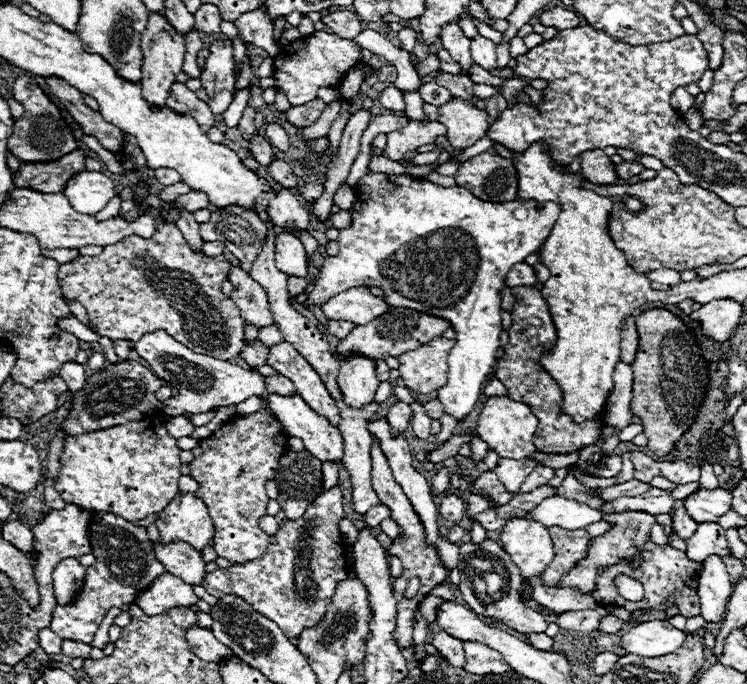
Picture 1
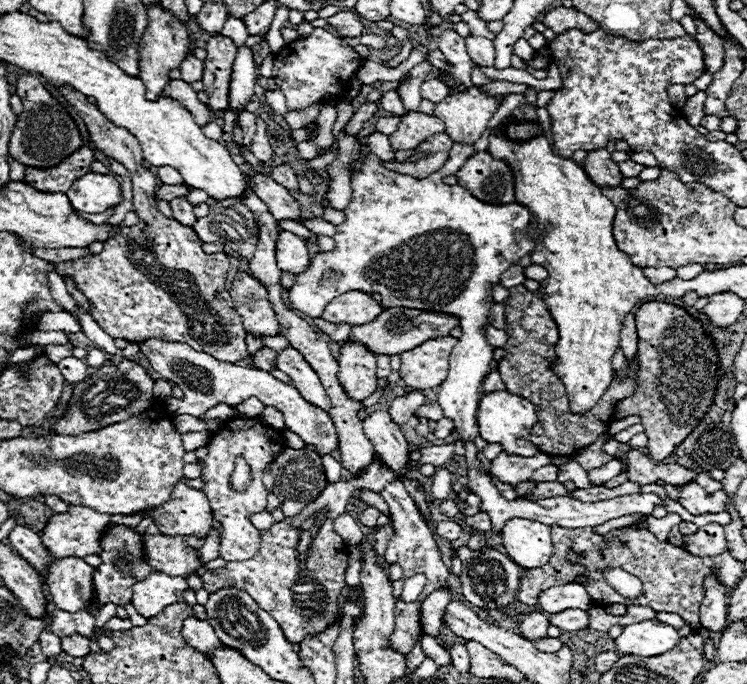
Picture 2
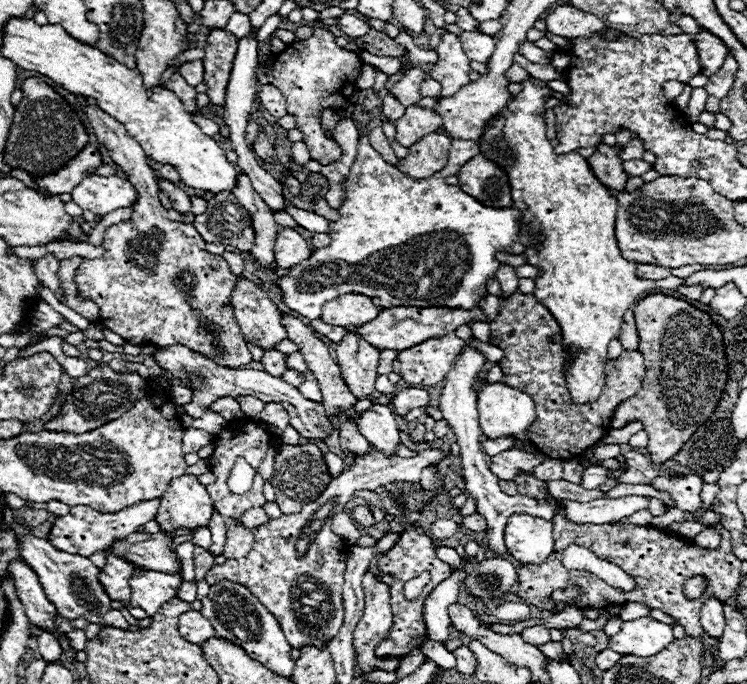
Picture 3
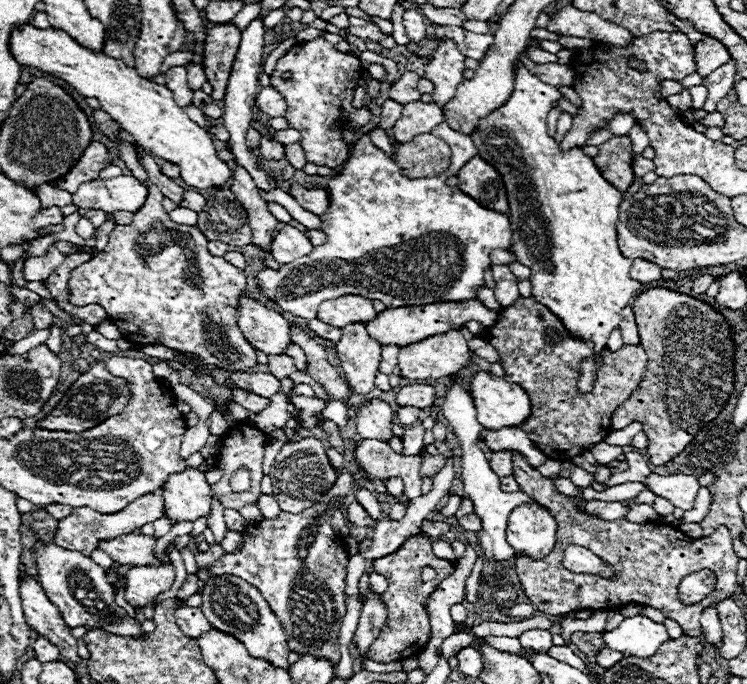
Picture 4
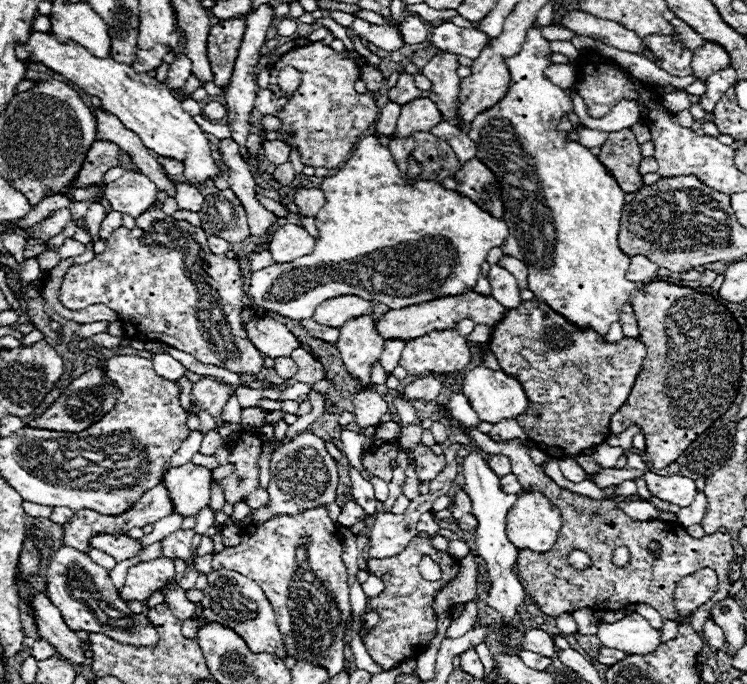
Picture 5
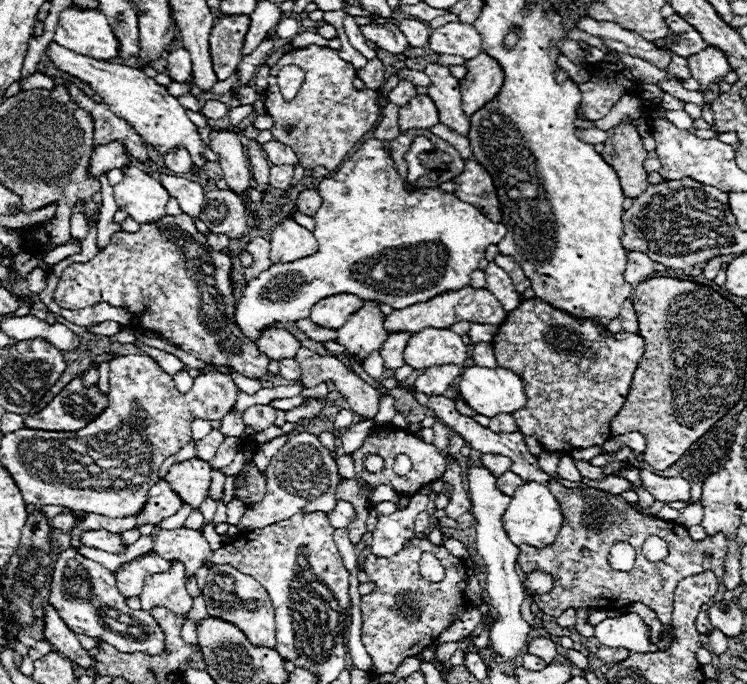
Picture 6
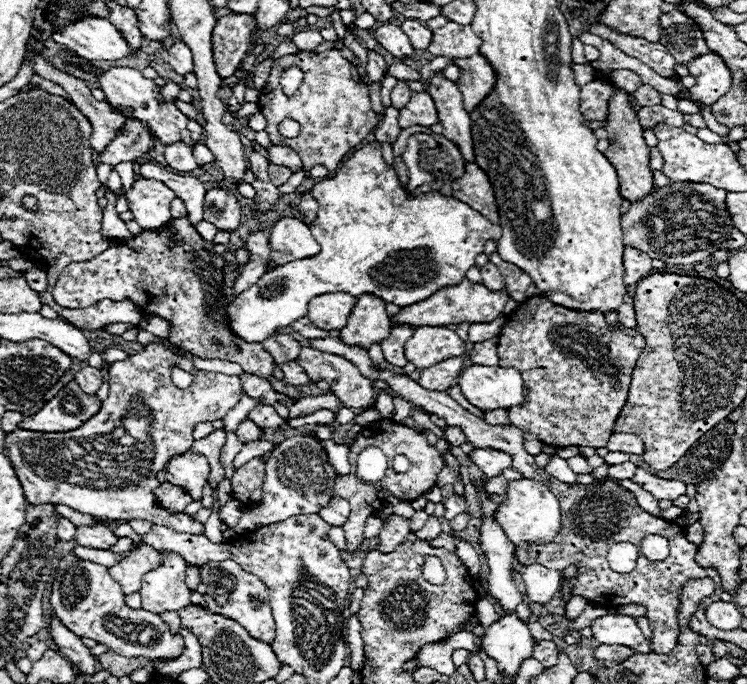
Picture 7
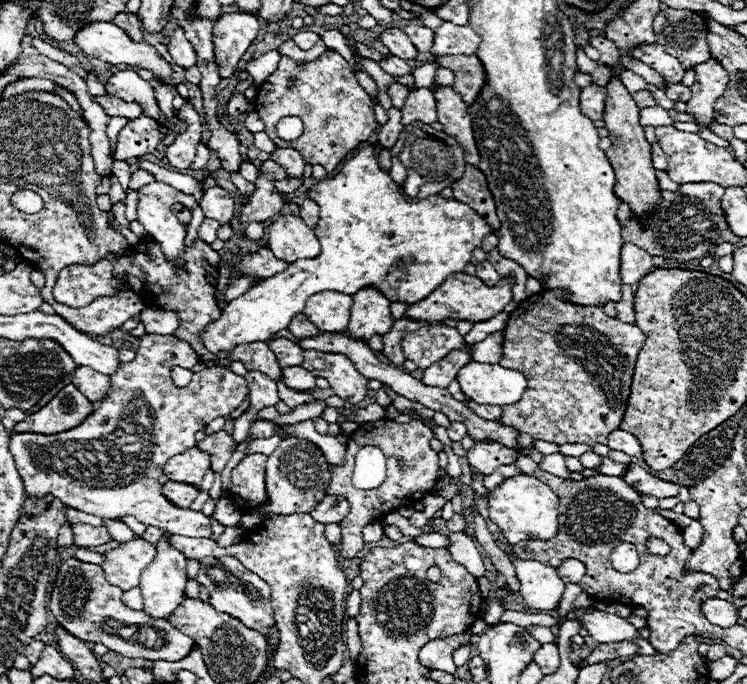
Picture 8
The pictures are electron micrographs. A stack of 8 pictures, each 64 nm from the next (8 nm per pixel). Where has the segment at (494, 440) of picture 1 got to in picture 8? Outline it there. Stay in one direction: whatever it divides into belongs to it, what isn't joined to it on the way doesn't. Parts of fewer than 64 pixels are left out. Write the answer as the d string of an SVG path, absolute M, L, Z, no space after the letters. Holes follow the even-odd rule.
M470 360L456 378L462 386L462 392L476 400L478 404L506 406L522 398L528 382L522 372L508 370L500 364L482 364Z

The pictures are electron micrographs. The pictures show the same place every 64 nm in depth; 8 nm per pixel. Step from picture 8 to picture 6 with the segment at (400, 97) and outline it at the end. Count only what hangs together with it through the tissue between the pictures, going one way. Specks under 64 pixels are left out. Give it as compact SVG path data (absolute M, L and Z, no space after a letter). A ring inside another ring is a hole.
M400 80L398 86L390 92L388 100L394 102L398 108L402 108L402 106L406 106L406 102L410 102L410 98L414 98L414 96L416 96L414 84L408 82L408 80Z

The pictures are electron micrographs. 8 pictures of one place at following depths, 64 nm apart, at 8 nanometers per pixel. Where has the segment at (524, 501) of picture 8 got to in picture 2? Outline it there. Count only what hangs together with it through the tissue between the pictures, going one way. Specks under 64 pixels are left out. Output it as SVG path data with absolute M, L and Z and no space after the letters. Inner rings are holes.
M526 518L506 522L502 528L502 544L508 556L522 568L544 566L554 550L550 526Z

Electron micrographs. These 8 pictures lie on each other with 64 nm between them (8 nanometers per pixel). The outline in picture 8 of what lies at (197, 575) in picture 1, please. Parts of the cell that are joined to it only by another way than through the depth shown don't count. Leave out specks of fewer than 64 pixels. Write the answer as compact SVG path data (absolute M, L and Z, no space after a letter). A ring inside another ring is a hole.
M70 524L76 546L102 546L110 542L110 534L106 526L90 526L90 524Z

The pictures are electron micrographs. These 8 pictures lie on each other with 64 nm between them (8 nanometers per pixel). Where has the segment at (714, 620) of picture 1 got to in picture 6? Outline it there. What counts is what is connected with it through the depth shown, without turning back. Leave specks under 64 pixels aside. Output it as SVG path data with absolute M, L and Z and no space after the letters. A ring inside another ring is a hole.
M714 630L710 636L708 636L708 650L712 652L712 654L716 654L716 656L720 656L720 654L724 654L726 650L728 650L728 638L720 632L720 630Z

